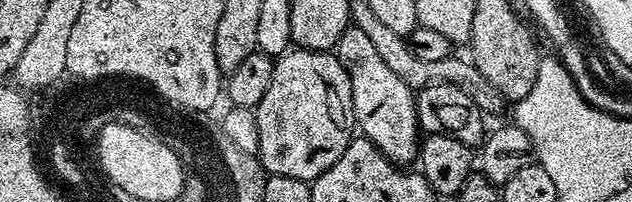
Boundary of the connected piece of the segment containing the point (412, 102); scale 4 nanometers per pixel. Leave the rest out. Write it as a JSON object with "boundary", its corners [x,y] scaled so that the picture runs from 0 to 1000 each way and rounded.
{"boundary":[[[554,119],[543,153],[530,248],[536,312],[555,391],[555,490],[559,495],[559,589],[570,673],[593,708],[603,762],[630,827],[646,822],[646,797],[658,802],[663,777],[663,624],[660,609],[660,485],[631,371],[623,371],[600,292],[587,193],[576,153]]]}

